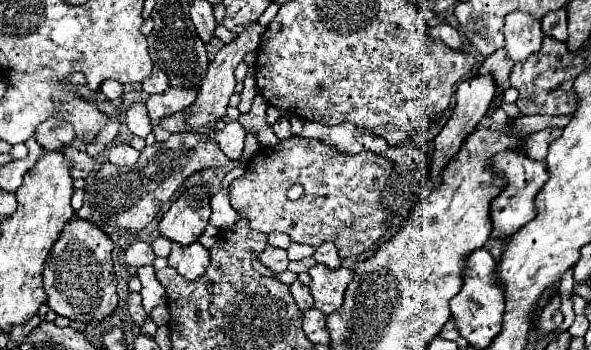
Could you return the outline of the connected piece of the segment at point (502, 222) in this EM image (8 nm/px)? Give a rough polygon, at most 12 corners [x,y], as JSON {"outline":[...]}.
{"outline":[[504,151],[494,171],[508,181],[492,201],[494,239],[536,217],[534,197],[548,181],[544,161]]}

